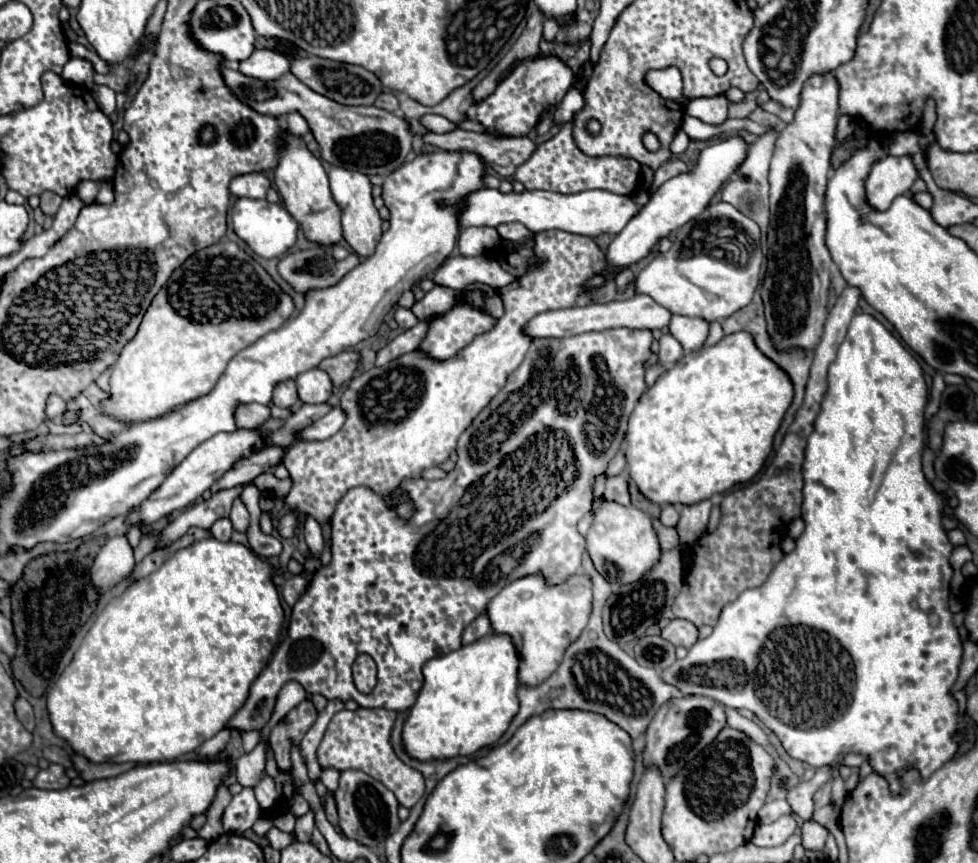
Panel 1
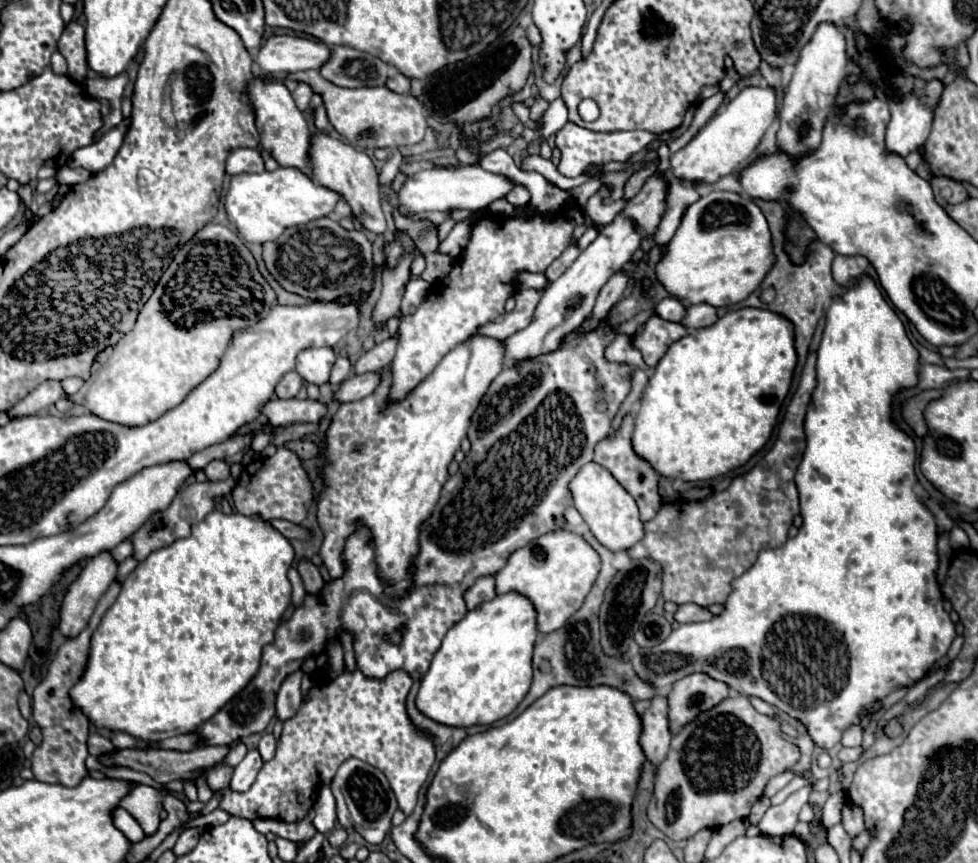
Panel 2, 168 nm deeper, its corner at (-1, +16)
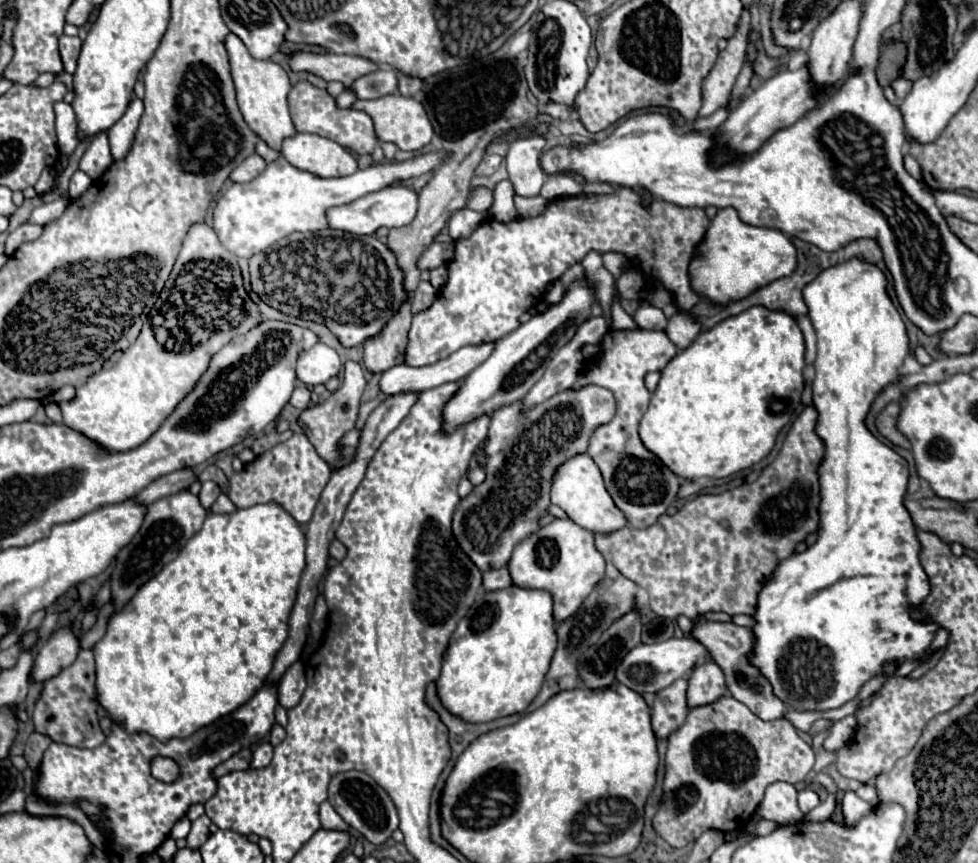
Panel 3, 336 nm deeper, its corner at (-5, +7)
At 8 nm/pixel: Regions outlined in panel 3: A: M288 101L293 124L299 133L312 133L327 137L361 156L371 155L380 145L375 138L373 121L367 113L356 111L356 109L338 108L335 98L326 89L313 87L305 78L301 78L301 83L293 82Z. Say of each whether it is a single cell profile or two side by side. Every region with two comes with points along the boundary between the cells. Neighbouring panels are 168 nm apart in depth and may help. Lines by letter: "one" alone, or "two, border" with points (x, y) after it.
A: one

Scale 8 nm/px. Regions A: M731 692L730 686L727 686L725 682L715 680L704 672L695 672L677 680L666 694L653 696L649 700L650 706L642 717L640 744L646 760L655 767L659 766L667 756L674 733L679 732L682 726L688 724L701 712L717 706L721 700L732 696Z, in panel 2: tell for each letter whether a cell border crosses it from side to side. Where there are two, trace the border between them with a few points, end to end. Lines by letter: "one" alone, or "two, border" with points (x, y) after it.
A: two, border (666, 694), (667, 716), (673, 733)

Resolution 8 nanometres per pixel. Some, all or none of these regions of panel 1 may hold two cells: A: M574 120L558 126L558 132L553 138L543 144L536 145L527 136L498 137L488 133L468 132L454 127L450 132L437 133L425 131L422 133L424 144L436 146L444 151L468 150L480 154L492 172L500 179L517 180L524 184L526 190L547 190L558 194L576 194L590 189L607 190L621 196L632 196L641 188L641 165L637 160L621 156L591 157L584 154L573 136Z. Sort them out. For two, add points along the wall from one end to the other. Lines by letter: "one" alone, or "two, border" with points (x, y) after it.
A: two, border (537, 146), (527, 160), (515, 170), (513, 173), (514, 178)

